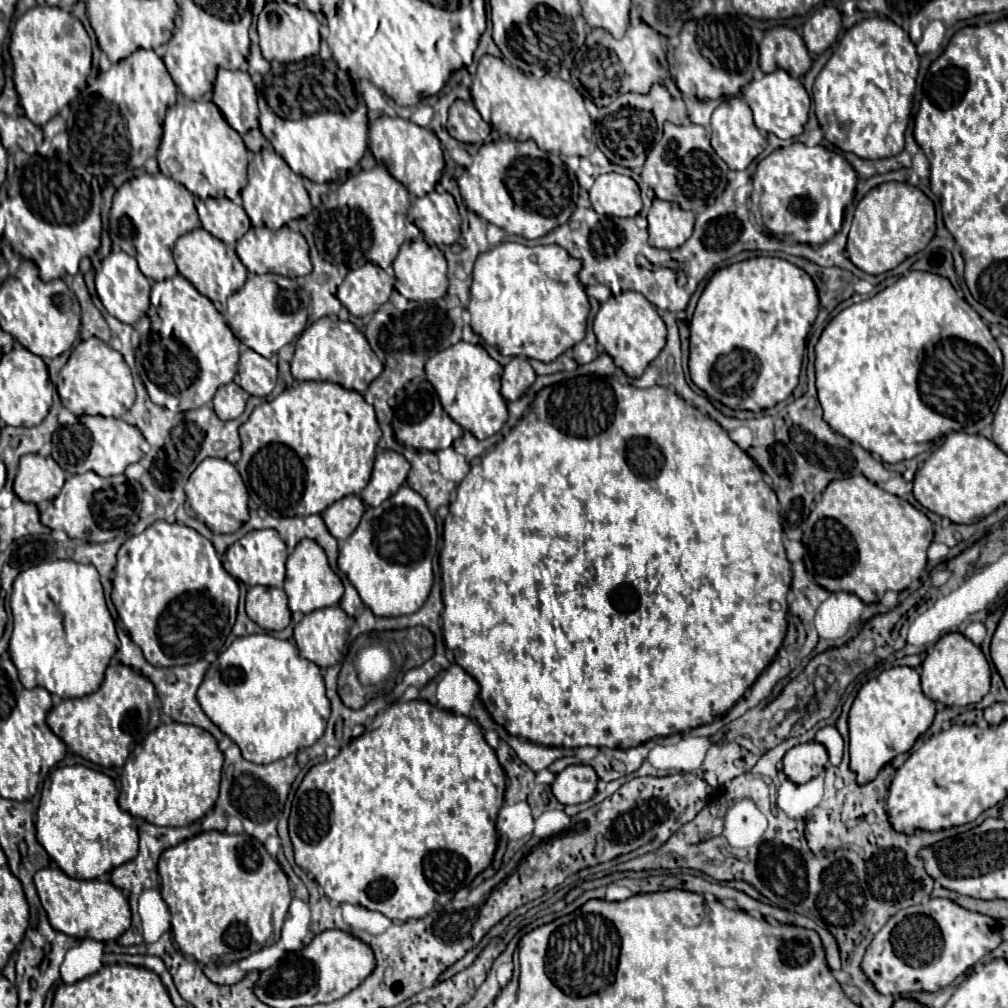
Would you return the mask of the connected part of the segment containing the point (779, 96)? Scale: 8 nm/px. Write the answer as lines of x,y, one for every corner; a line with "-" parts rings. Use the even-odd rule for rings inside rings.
776,69
764,75
760,81
752,81
742,89
742,99
754,113
754,123
766,133
774,133
780,139
798,137
808,121
810,97
798,79
792,79
784,69

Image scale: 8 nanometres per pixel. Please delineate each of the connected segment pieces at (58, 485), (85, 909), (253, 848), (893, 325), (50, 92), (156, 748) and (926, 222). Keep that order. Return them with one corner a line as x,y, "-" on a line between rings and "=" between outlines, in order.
22,455
14,479
14,493
24,503
42,503
54,499
64,485
64,471
52,457
=
46,867
34,875
34,885
40,895
42,907
48,913
50,925
56,931
62,931
78,939
90,937
96,941
110,941
110,939
118,939
124,931
130,929
128,899
110,881
98,881
98,879
78,881
68,877
60,869
=
206,831
206,833
200,833
196,837
190,837
188,841
182,841
180,845
176,847
170,847
166,849
162,855
160,855
160,861
158,861
158,871
160,871
160,879
162,879
162,885
160,885
160,893
162,893
162,899
166,901
170,913
172,913
172,935
174,935
174,941
178,943
180,951
184,955
190,955
194,957
198,963
232,963
232,961
238,961
242,957
248,957
256,951
260,951
274,935
280,935
280,929
282,929
282,923
284,923
284,917
288,913
288,905
292,901
292,893
290,893
290,885
288,885
288,877
286,873
280,869
278,861
274,857
270,857
270,853
264,849
264,845
260,841
256,841
254,837
246,837
246,833
242,834
228,834
220,831
=
912,271
910,275
898,279
894,285
886,287
874,297
840,311
826,325
826,329
820,335
820,341
816,343
816,389
818,389
820,405
824,409
824,421
828,421
828,425
836,433
848,437
852,443
858,443
870,453
876,453
884,463
898,463
904,459
912,459
930,449
928,441
936,441
944,437
948,431
962,431
964,427
970,427
982,417
986,417
1000,395
1000,371
1002,371
1002,353
988,325
982,321
982,317
964,299
956,295
954,287
946,277
924,273
924,271
=
36,6
16,21
10,37
10,55
14,63
14,85
26,117
34,125
44,125
84,89
90,73
92,43
82,23
68,11
=
160,723
126,759
124,773
120,777
122,791
118,803
130,815
142,817
152,825
190,825
214,807
222,763
224,755
208,731
186,723
=
888,181
868,191
864,199
856,205
846,253
848,259
864,273
880,275
898,267
906,257
922,251
934,237
934,231
934,203
918,187

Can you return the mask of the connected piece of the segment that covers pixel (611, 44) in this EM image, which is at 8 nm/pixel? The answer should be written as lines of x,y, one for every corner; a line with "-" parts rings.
640,23
638,27
630,27
626,31
626,36
622,39
615,39
612,35
604,29
597,28
591,31
585,40
587,47
602,46
618,55
620,65
624,69
624,79
622,85
618,89
618,93
648,93
650,87
654,83
658,83
660,79
666,77
668,67
664,65
664,61
660,61
660,55
664,55
664,47
662,47
662,37
656,33
652,27

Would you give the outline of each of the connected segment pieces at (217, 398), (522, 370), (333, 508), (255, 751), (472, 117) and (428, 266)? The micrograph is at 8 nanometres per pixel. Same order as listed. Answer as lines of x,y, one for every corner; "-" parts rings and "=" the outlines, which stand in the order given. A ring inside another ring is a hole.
234,381
226,383
214,395
214,401
212,401
214,403
214,411
224,421
226,419
236,419
238,415
242,415
248,397
250,395
244,389
240,389
240,385
236,385
=
514,357
506,367
502,375
502,397
504,399
518,399
536,379
534,369
530,367
526,357
=
348,495
336,503
332,503
324,513
322,519
328,527
328,531
338,539
344,541
346,537
350,537
354,533
354,529
358,527
362,515
364,515
366,507
362,503
362,499
358,495
=
246,635
238,637
220,657
220,667
210,667
200,689
198,703
204,713
226,733
242,751
242,757
252,763
272,763
286,755
314,745
330,717
330,701
324,693
324,679
320,667
302,659
298,647
290,641
276,639
272,635
=
456,100
449,108
446,128
454,139
464,143
483,142
491,132
473,103
463,100
=
406,241
400,247
400,253
394,261
395,289
412,301
432,301
446,295
448,277
446,277
446,259
444,253
436,247
430,247
426,241

